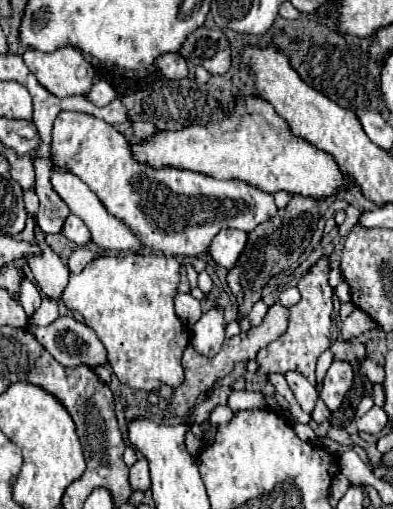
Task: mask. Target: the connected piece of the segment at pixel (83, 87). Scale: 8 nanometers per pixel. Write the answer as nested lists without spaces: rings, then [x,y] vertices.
[[[71,46],[59,48],[53,54],[27,50],[23,54],[23,60],[27,68],[37,76],[39,84],[47,88],[53,96],[85,96],[89,94],[89,88],[95,80],[93,66],[79,50]]]

